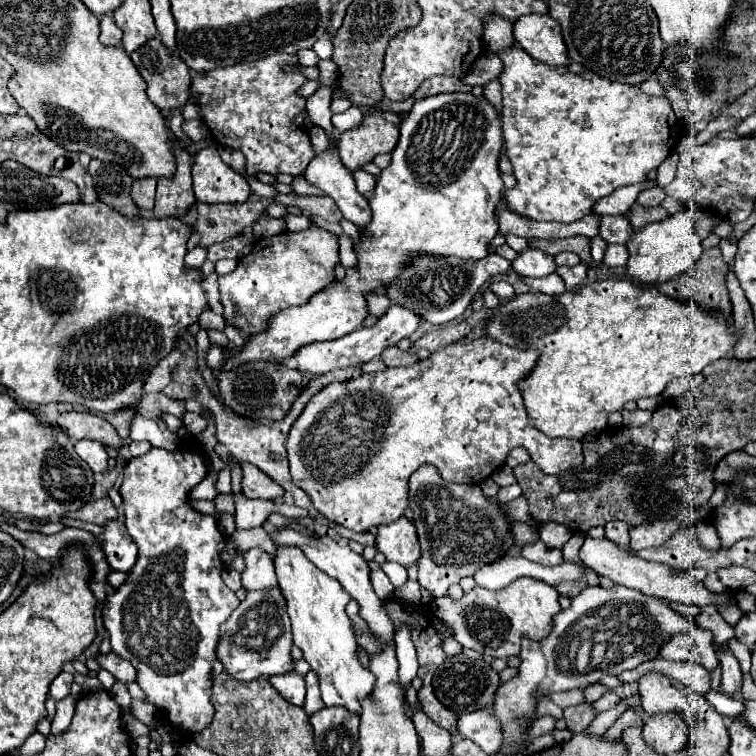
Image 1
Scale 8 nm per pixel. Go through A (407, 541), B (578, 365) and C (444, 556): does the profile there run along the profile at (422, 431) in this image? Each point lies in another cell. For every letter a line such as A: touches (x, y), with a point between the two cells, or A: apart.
A: touches (391, 522)
B: touches (521, 390)
C: touches (440, 476)

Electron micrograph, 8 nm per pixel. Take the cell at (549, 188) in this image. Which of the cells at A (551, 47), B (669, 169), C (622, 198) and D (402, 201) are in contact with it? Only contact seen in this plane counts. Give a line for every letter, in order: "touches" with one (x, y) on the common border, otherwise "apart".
A: touches (538, 59)
B: touches (665, 159)
C: touches (616, 189)
D: touches (502, 130)

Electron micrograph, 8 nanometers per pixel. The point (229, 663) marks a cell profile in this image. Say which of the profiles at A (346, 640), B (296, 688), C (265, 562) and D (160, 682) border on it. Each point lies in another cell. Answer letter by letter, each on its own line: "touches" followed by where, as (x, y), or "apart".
A: touches (287, 613)
B: touches (279, 674)
C: touches (263, 588)
D: touches (220, 625)

